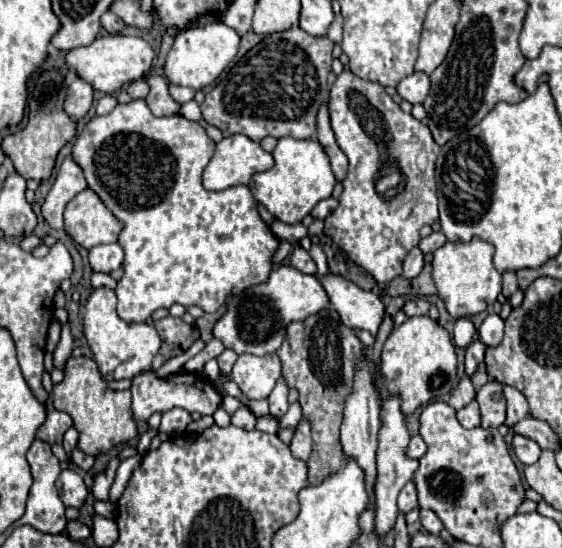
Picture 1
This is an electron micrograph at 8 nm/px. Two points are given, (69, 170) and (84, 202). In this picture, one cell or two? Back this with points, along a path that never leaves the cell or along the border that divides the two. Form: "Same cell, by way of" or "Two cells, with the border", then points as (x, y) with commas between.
Two cells, with the border (63, 229), (63, 215), (68, 202), (87, 187)

